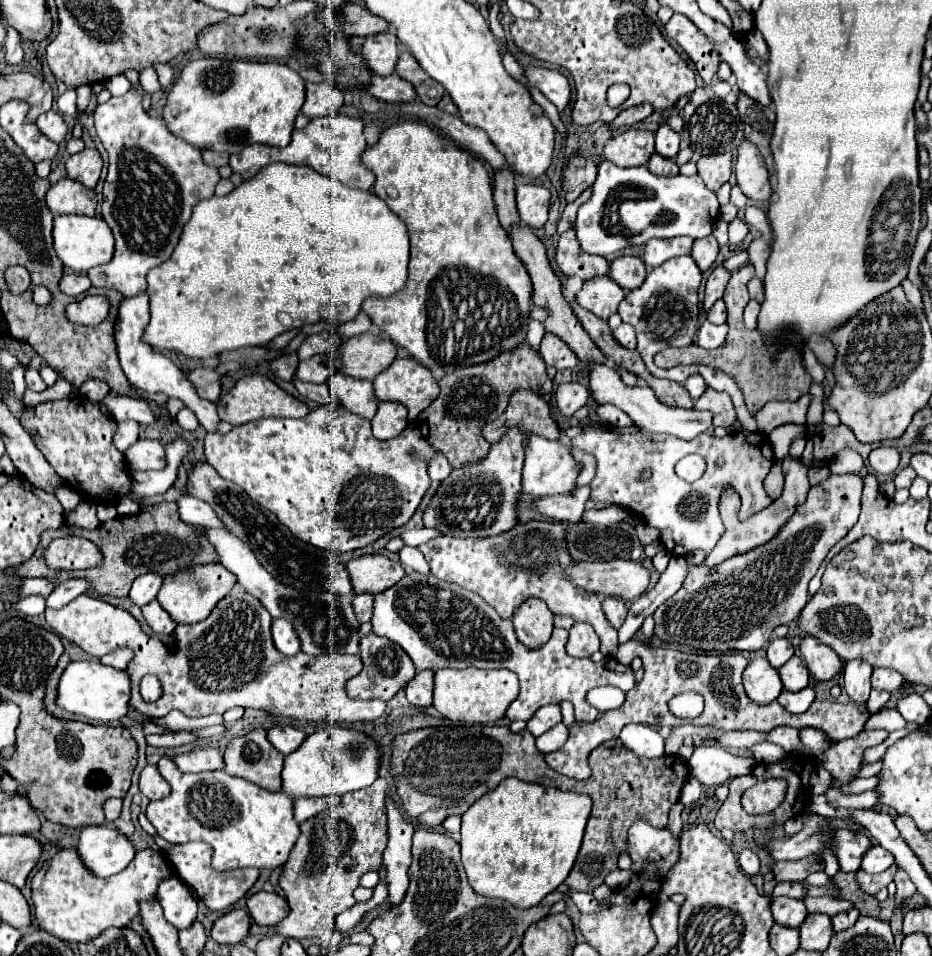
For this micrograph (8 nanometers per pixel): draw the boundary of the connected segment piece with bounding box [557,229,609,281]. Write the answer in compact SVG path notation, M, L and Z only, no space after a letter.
M567 229L559 237L557 245L557 265L563 271L563 275L579 277L583 281L593 279L597 275L607 275L609 263L605 257L589 255L581 249L575 229Z

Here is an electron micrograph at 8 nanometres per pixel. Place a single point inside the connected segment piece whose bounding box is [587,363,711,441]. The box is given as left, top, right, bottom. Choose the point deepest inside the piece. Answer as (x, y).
(640, 403)

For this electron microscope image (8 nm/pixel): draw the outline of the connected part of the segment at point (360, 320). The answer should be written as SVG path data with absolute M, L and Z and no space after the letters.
M361 311L355 320L338 325L336 327L336 333L341 336L346 335L347 337L352 337L368 332L371 326L371 320L363 311Z

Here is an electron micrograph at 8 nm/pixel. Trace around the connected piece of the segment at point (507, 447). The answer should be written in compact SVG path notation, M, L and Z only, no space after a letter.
M509 429L505 439L493 445L489 455L481 463L473 467L453 469L453 473L437 489L423 515L425 527L453 527L453 537L463 539L499 535L511 529L517 523L515 503L521 493L521 467L521 433L517 429Z

